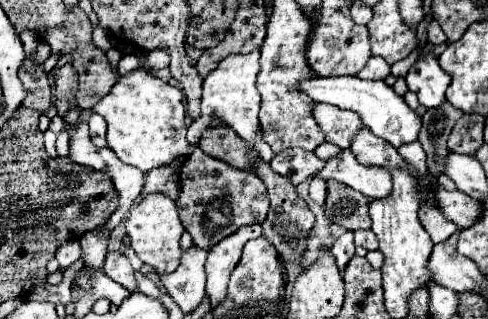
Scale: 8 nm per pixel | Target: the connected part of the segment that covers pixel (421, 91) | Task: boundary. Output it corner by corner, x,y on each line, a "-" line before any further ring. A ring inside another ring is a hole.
427,54
417,60
407,74
407,86
419,96
419,102
425,108
435,108
445,102
445,90
449,86
449,74
441,70
437,58

